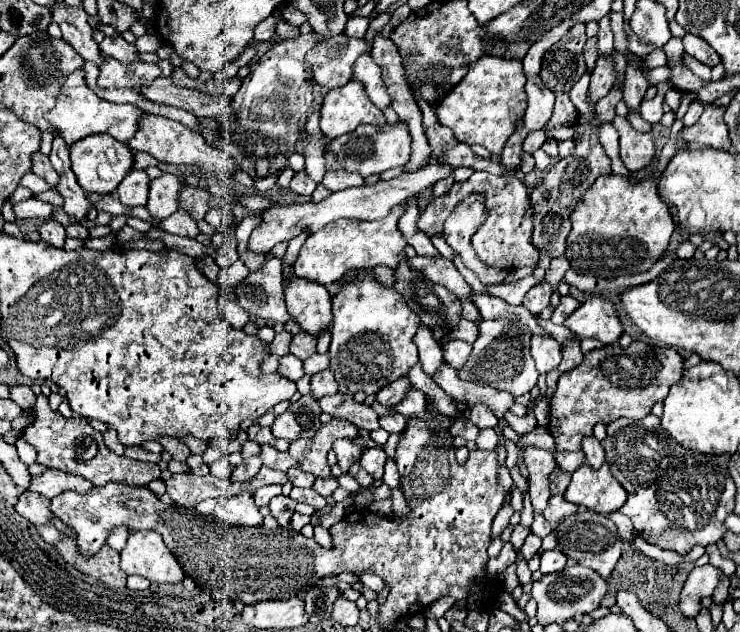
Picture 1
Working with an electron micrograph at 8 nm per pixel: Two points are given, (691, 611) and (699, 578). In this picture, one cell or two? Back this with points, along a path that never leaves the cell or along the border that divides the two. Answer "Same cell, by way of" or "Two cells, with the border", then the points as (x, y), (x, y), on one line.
Same cell, by way of (693, 595)

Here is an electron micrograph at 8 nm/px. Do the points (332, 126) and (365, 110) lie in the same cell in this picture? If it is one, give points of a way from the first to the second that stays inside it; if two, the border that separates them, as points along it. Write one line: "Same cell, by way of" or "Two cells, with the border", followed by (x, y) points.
Same cell, by way of (344, 107)

